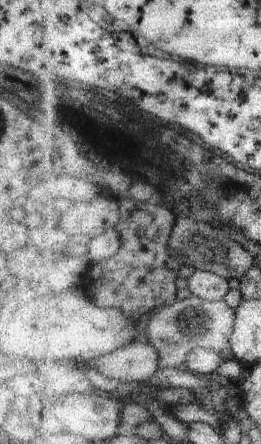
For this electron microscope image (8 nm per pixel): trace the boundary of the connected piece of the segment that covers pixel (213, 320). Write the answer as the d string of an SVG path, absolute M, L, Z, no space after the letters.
M199 296L179 299L175 305L156 311L148 325L148 340L161 355L160 370L187 367L189 354L201 347L220 353L225 348L232 348L237 317L237 309L231 308L226 301L207 301Z

